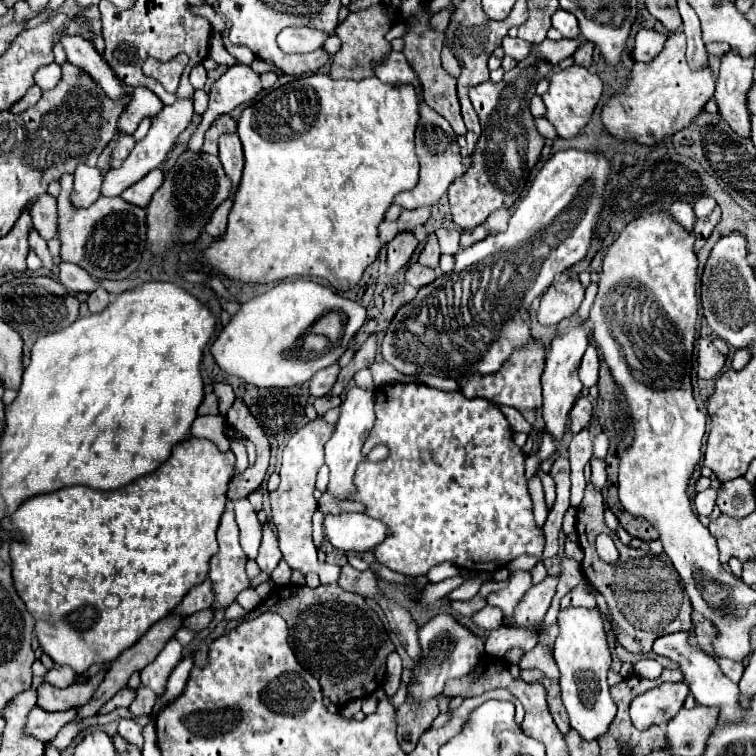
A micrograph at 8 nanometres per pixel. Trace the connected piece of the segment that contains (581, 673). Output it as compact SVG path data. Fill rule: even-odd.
M562 608L558 612L560 632L554 642L554 662L560 670L562 702L570 716L570 726L584 738L600 738L616 716L616 706L610 696L606 674L610 670L610 648L606 640L604 620L598 608Z

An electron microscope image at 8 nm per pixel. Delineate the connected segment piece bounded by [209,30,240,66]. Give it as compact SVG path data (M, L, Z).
M212 32L212 44L210 44L209 57L218 62L218 65L234 66L234 64L240 64L234 56L230 56L226 52L226 48L222 46L220 42L220 32Z

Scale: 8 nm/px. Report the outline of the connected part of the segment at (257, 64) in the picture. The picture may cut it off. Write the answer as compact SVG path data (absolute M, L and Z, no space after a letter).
M260 58L254 59L251 64L251 68L259 74L262 74L263 72L275 71L279 76L284 75L284 72L277 68L275 64L267 60L262 60Z

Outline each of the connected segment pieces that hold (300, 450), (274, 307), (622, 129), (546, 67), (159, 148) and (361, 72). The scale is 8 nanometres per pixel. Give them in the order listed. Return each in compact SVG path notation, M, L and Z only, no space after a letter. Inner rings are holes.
M316 418L314 422L308 422L304 428L300 428L286 444L282 454L282 466L280 466L280 486L276 492L270 492L270 506L272 506L272 522L278 530L280 550L284 554L286 564L292 570L298 570L300 574L316 572L320 576L322 584L334 584L340 574L340 566L336 564L322 564L316 558L316 546L312 542L312 516L318 510L318 502L314 498L314 484L316 474L320 466L324 464L324 444L332 436L334 424L324 422L322 418Z
M290 280L278 282L272 290L244 302L240 310L230 318L230 322L222 328L218 338L212 342L210 352L216 364L230 376L242 378L248 384L260 388L288 388L308 382L318 370L332 366L346 352L348 342L358 332L358 328L366 320L366 310L338 292L320 286L312 280Z
M674 32L668 36L664 50L648 64L636 62L630 78L602 108L604 130L618 140L632 140L642 146L654 146L660 140L674 136L680 128L686 128L692 118L704 108L714 94L712 70L690 70L686 62L686 36Z
M528 56L504 74L500 82L484 82L469 90L469 97L480 116L482 134L472 152L472 164L464 176L456 178L448 188L452 220L460 228L476 228L488 214L498 208L510 208L522 194L530 168L538 162L540 150L544 148L544 138L534 126L534 116L530 114L530 100L536 94L536 84L552 72L550 64Z
M180 98L176 100L172 106L164 106L154 118L152 118L152 126L150 126L150 132L144 140L136 142L134 150L130 152L130 156L124 160L122 168L118 170L110 170L106 172L106 178L104 178L104 184L102 184L102 196L120 196L122 190L126 190L128 186L136 184L144 174L148 174L150 170L158 168L162 164L162 160L166 158L166 154L170 152L170 148L174 146L178 134L190 124L192 120L192 114L194 114L194 106L192 106L192 98Z
M383 3L370 6L364 12L356 12L356 14L348 14L346 20L336 28L336 36L340 38L342 46L340 50L334 54L332 66L330 66L330 76L334 80L338 78L350 78L350 80L362 80L368 76L374 76L372 66L380 64L380 60L384 60L384 56L388 56L388 52L392 50L390 42L384 38L386 32L390 30L390 22L388 22L388 5Z

